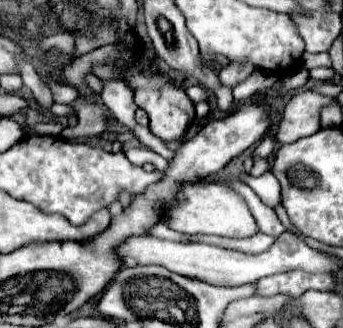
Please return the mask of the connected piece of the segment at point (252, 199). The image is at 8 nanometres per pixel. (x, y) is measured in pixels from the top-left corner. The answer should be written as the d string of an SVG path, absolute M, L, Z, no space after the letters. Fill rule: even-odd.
M224 182L228 186L232 186L236 192L244 194L244 200L248 202L250 210L252 210L252 216L256 218L258 222L258 228L264 232L264 234L272 234L272 236L280 236L284 232L290 232L276 216L276 212L270 208L270 206L264 206L264 202L258 198L258 194L246 186L246 184L240 184L240 182Z

